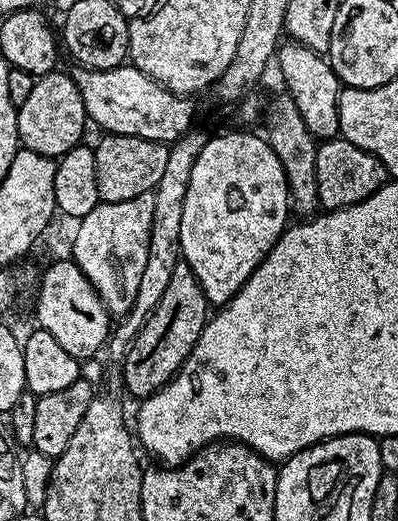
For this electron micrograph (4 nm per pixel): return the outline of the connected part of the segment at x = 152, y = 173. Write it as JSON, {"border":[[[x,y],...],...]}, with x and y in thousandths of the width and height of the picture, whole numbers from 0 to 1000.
{"border":[[[266,255],[254,263],[259,267],[236,282],[249,384],[261,390],[322,386],[384,367],[387,357],[402,347],[402,338],[412,334],[427,282],[420,276],[372,271],[362,263],[339,259]]]}

